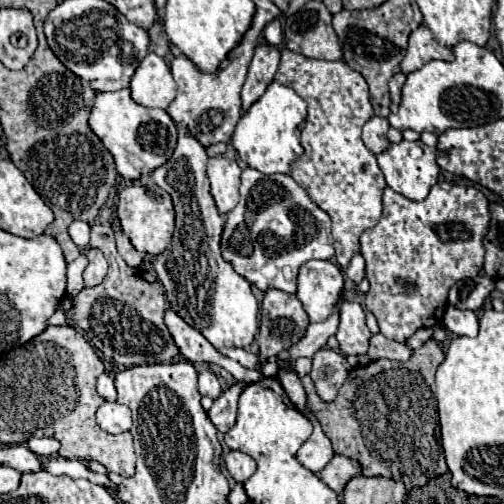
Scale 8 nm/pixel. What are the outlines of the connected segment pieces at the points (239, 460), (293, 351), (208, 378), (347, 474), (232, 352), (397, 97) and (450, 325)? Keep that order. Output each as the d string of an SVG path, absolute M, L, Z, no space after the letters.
M229 451L229 453L225 455L225 467L227 467L229 475L231 475L237 483L243 483L245 479L249 479L249 477L255 473L255 469L257 469L255 461L253 461L249 455L241 453L241 451Z
M341 299L337 301L333 313L329 315L329 319L321 321L321 323L311 323L305 331L305 337L295 343L289 351L281 351L277 355L277 359L283 363L293 363L297 357L313 357L325 343L331 335L337 333L337 327L339 327L339 309L341 309Z
M209 369L199 371L199 393L201 395L207 395L211 399L217 399L219 393L221 393L219 381L217 381L217 377Z
M335 455L335 457L331 459L331 463L319 473L319 477L321 477L321 481L327 483L337 495L341 495L343 489L345 489L345 483L347 483L349 479L357 477L359 473L361 473L361 465L359 465L357 461L345 457L345 455Z
M223 347L223 349L219 349L223 355L227 355L227 357L231 357L231 359L235 359L235 361L239 361L243 367L247 367L247 369L257 369L257 365L259 365L259 355L255 355L255 353L251 353L251 351L245 351L245 349L227 349L227 347Z
M397 73L391 81L389 81L389 91L391 91L391 101L393 105L399 105L401 103L401 89L405 85L405 75L403 73Z
M447 305L445 315L443 315L443 327L455 335L475 337L479 331L479 321L473 311L465 311L465 309Z

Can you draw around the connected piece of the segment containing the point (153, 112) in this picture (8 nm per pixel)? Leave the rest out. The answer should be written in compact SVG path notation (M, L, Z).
M129 89L115 93L97 93L93 111L89 115L89 127L115 157L117 173L129 181L135 181L141 175L165 165L177 145L177 127L173 119L169 119L169 113L163 109L147 109L143 105L137 105L131 99Z

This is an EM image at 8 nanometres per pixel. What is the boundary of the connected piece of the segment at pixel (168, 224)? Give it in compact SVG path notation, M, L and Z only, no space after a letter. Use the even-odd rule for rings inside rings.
M133 183L127 185L121 193L119 193L119 205L117 205L117 217L121 221L121 229L123 233L131 239L133 247L137 251L145 251L151 255L159 255L161 251L165 251L165 247L169 245L169 239L173 237L173 227L175 227L175 211L173 211L173 201L171 195L157 187L155 183Z

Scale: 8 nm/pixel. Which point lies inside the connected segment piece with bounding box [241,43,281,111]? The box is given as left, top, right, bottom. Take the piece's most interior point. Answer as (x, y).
(265, 61)

